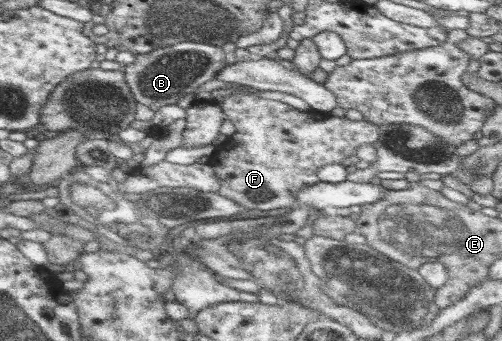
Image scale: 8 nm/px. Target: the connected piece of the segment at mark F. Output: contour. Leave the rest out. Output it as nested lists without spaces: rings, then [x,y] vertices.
[[[237,90],[225,99],[220,99],[218,106],[226,119],[231,121],[235,132],[222,146],[215,147],[208,162],[219,182],[216,194],[237,202],[247,210],[293,210],[294,195],[301,188],[319,181],[316,176],[317,169],[325,164],[340,163],[343,158],[354,154],[357,146],[372,145],[378,138],[378,124],[373,125],[364,119],[353,122],[345,117],[332,117],[312,110],[297,111],[281,102],[243,94]]]

